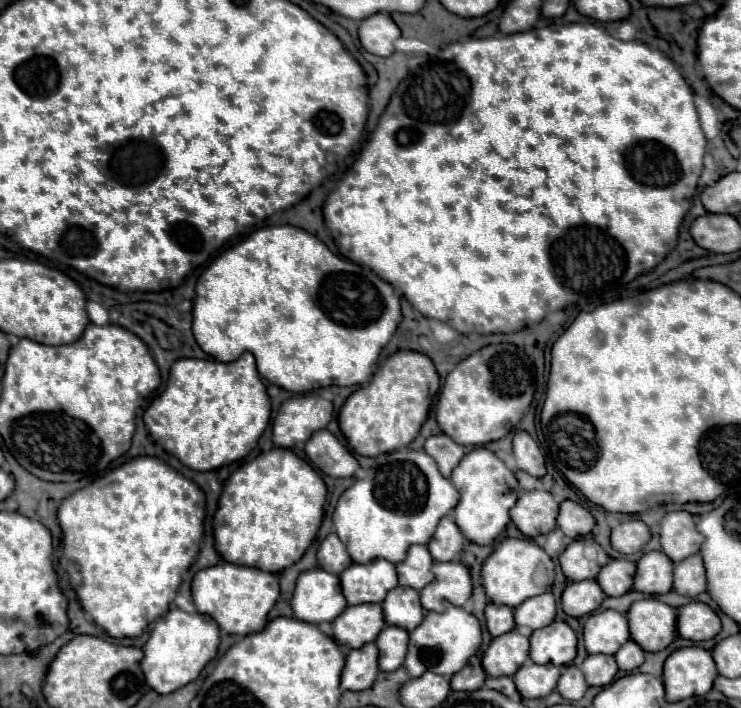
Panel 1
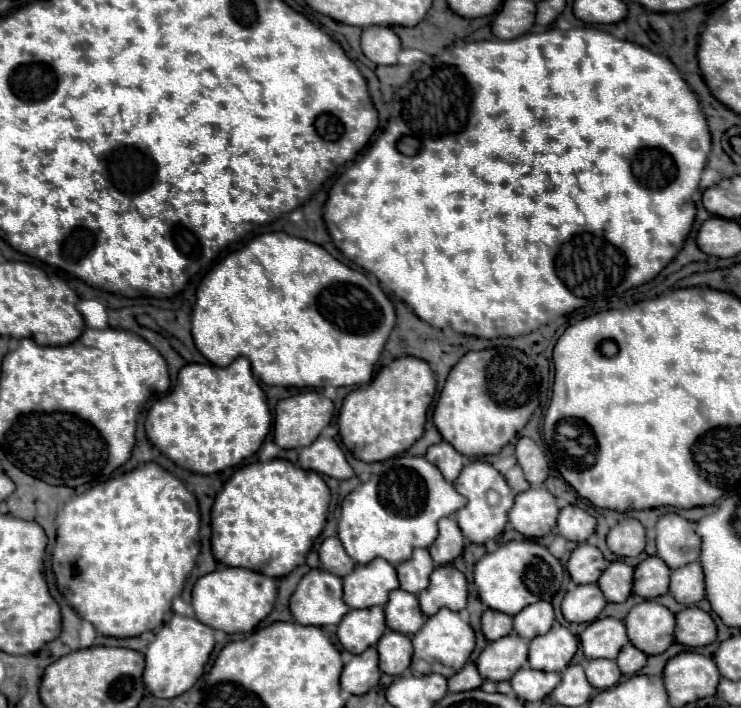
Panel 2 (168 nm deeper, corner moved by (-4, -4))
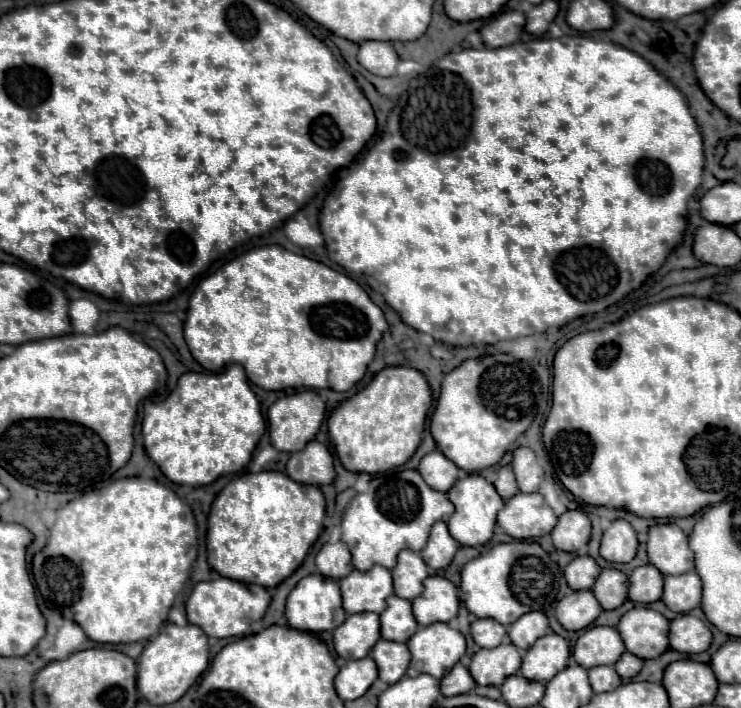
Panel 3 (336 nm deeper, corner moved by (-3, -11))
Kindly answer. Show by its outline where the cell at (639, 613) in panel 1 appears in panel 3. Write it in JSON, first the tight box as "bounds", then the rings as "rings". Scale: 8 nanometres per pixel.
{"bounds":[616,607,668,659],"rings":[[[634,607],[622,615],[616,629],[630,653],[640,659],[656,659],[668,649],[668,625],[658,611]]]}

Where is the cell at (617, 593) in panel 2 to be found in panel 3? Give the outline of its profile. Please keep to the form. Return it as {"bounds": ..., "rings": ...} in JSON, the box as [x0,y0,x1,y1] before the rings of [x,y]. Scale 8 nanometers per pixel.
{"bounds":[592,569,628,609],"rings":[[[604,569],[596,579],[592,593],[604,609],[618,609],[628,593],[628,577],[618,569]]]}

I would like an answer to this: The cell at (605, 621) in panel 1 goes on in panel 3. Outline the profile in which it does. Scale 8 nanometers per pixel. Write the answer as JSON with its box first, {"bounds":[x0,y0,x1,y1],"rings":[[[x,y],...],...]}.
{"bounds":[574,627,626,669],"rings":[[[590,627],[574,645],[574,661],[586,669],[598,665],[614,665],[626,651],[614,627]]]}

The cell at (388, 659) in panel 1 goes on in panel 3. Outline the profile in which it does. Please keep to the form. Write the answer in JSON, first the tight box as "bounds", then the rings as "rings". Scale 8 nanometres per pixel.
{"bounds":[370,639,410,683],"rings":[[[380,639],[372,651],[370,657],[378,665],[378,677],[386,683],[396,683],[406,675],[408,663],[410,663],[410,651],[404,643],[394,643]]]}

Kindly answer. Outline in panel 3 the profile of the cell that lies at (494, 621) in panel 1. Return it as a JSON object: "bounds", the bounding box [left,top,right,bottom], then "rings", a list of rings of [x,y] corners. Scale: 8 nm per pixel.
{"bounds":[470,619,506,649],"rings":[[[476,619],[470,625],[470,633],[474,643],[484,649],[498,647],[500,643],[506,641],[506,627],[494,619]]]}

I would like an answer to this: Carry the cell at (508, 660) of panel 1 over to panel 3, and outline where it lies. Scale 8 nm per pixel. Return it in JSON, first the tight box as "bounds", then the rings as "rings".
{"bounds":[470,643,520,685],"rings":[[[502,643],[494,649],[480,649],[470,663],[470,675],[478,685],[502,685],[506,677],[518,673],[520,653],[512,643]]]}

